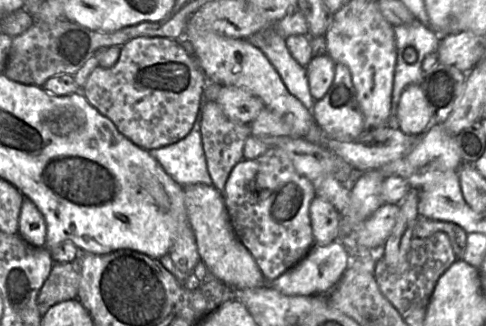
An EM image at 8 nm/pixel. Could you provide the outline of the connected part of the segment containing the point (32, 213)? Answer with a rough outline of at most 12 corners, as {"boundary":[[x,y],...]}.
{"boundary":[[24,198],[17,234],[44,247],[46,224],[36,205]]}

